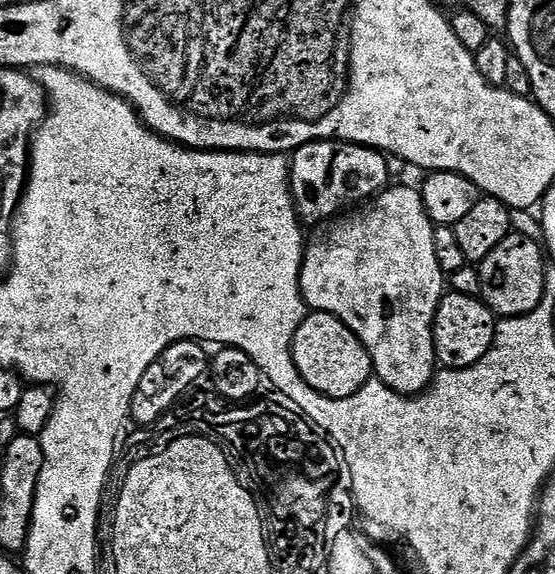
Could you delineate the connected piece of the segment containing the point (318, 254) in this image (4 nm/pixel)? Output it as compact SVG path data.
M414 185L386 187L384 191L378 193L369 203L362 208L346 213L342 216L334 217L331 220L321 221L308 235L305 245L305 256L301 260L301 296L306 305L312 311L326 312L335 318L339 318L346 326L361 339L363 346L369 352L373 360L373 371L376 379L381 380L391 390L400 392L403 396L414 397L424 393L432 385L435 379L435 369L438 367L437 351L433 345L433 319L438 312L439 302L447 291L447 274L436 261L434 244L434 223L425 212L420 189Z

